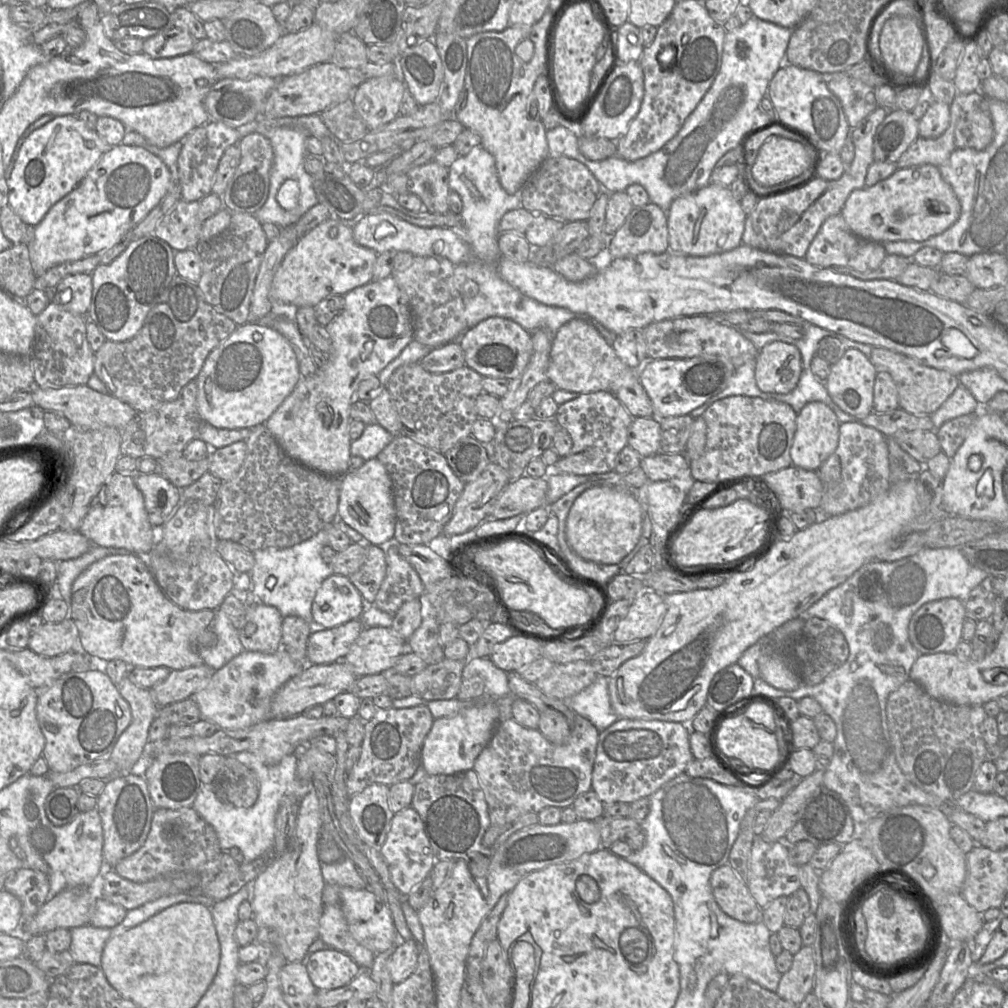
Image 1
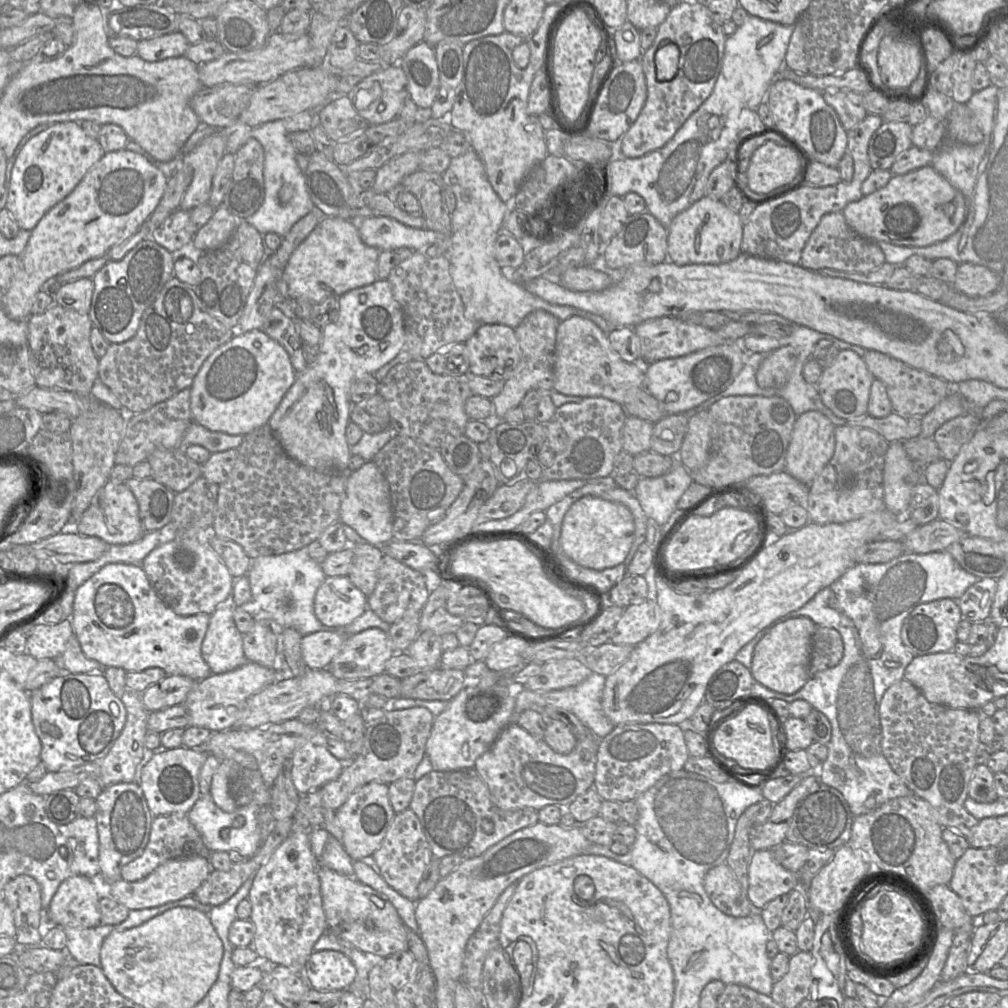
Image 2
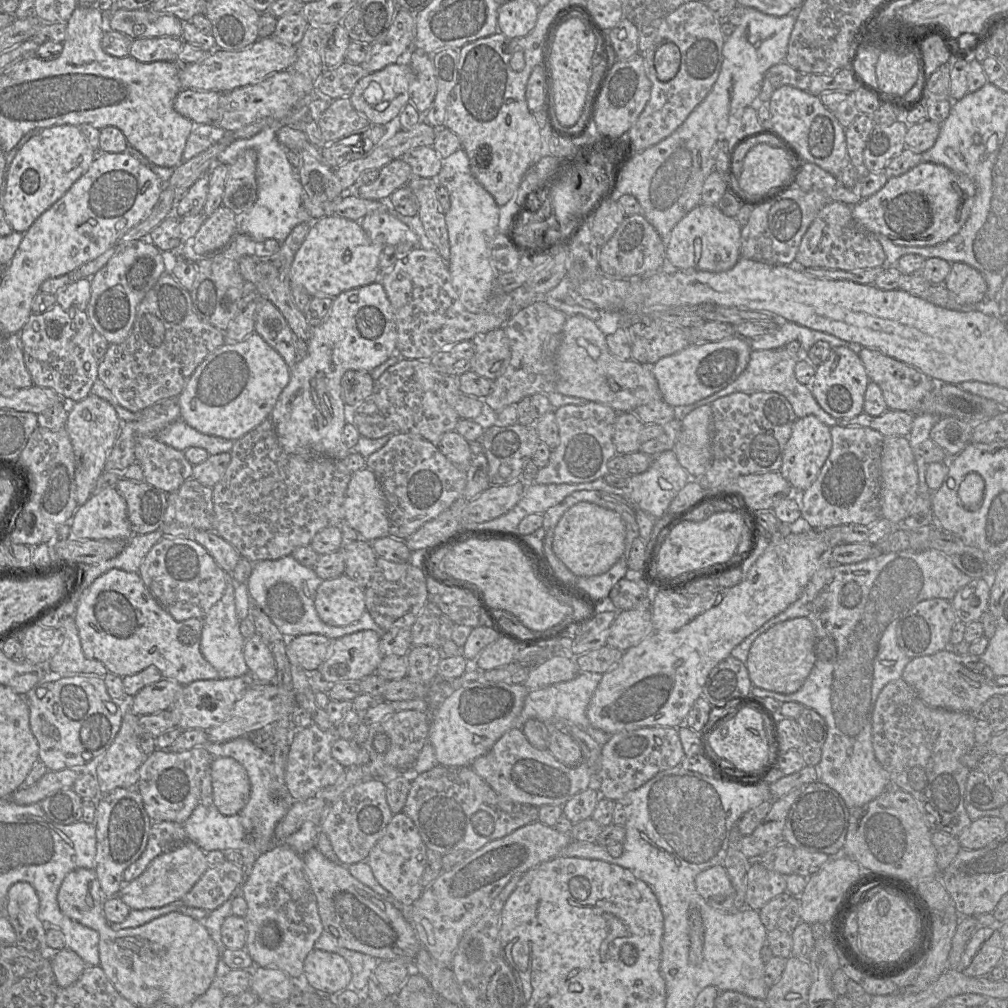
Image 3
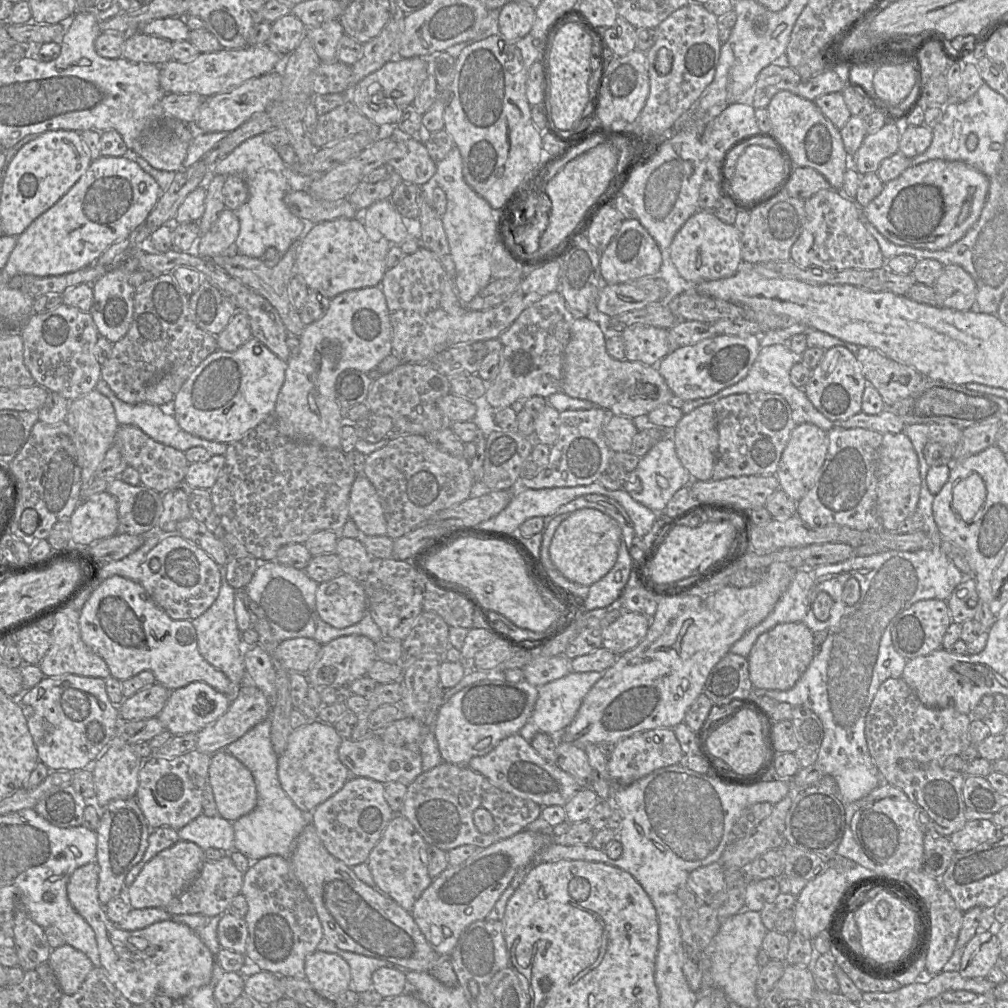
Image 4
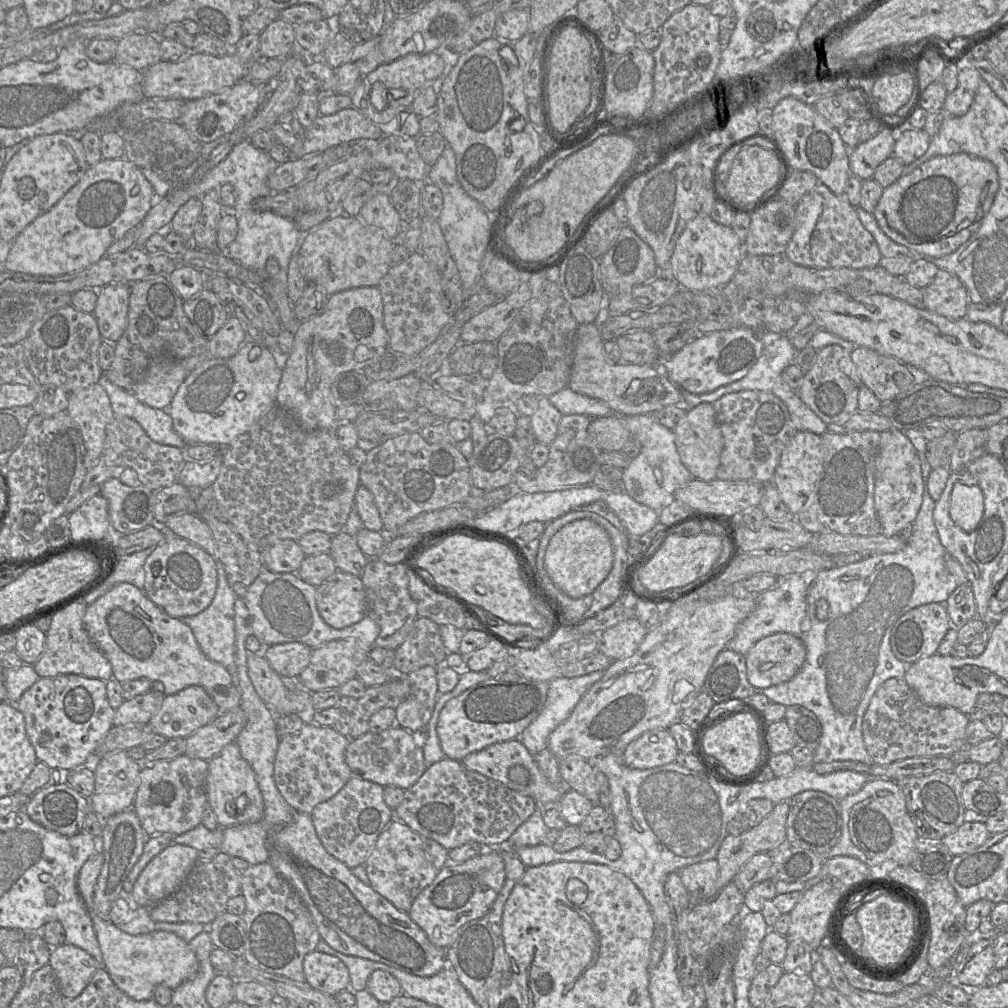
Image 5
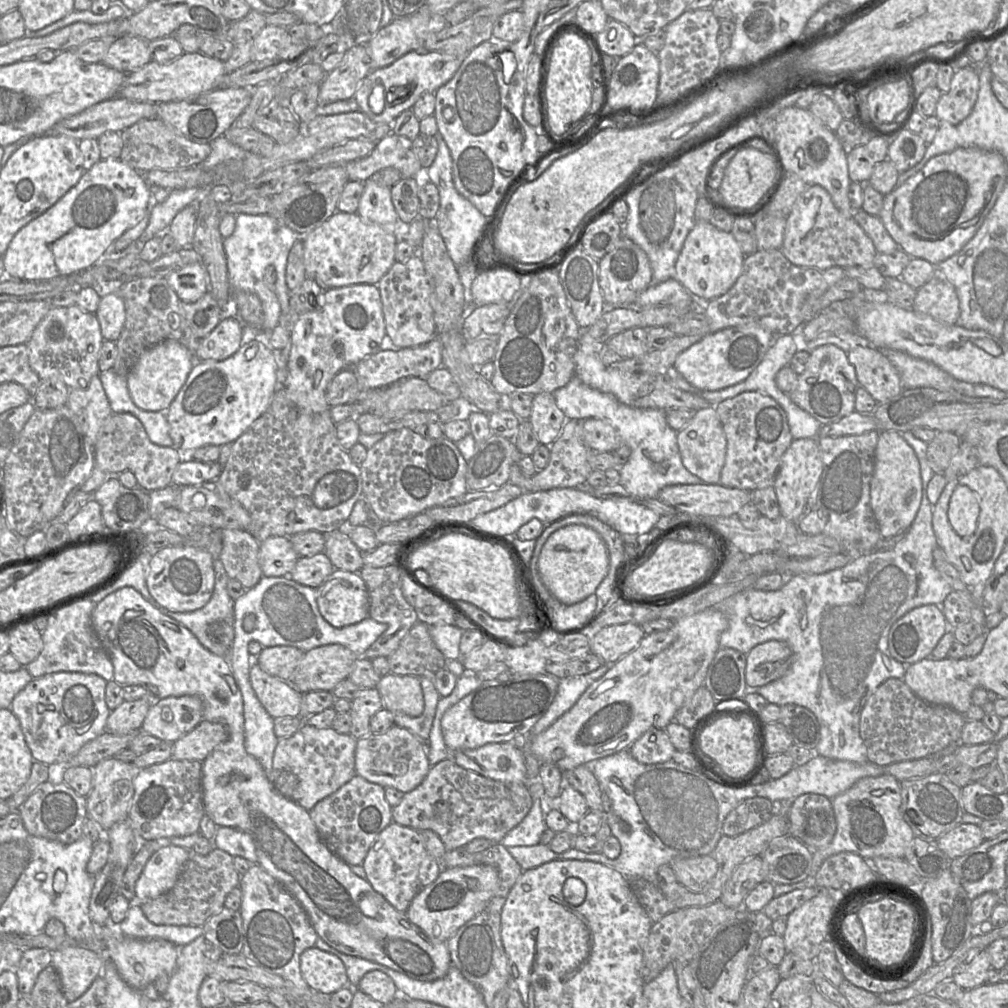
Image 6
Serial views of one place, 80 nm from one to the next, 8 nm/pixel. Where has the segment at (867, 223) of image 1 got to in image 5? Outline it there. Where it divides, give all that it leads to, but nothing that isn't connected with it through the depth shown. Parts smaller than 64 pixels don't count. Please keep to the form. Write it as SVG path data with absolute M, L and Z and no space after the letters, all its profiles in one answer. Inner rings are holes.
M967 153L937 156L885 188L873 216L895 243L942 257L957 250L979 228L998 188L998 173L992 162Z

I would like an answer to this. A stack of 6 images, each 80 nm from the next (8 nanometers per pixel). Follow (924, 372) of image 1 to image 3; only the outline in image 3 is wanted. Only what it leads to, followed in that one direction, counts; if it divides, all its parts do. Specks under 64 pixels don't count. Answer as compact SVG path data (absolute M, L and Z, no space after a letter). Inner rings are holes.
M863 347L858 353L871 382L876 383L882 393L888 409L899 410L918 415L920 403L934 388L934 380L916 368L907 365L878 350Z

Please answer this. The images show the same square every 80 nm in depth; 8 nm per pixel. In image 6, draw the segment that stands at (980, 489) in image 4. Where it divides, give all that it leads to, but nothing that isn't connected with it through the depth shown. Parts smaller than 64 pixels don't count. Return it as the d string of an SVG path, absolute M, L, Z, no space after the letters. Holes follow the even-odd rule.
M958 485L950 498L948 520L961 537L971 536L977 527L980 514L978 494L965 485Z

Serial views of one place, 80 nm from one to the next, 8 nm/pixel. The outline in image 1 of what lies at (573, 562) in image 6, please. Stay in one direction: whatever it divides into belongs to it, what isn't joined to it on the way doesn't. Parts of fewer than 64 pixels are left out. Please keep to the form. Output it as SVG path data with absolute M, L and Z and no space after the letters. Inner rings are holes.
M595 486L573 502L565 525L570 548L581 558L598 564L619 564L636 546L642 534L641 504L621 487Z

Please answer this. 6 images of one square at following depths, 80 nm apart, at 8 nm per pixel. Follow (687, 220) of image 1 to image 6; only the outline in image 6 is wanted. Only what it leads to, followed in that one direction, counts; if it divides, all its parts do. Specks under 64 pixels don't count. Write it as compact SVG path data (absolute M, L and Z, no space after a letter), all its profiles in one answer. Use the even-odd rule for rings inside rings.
M697 222L687 235L675 263L675 278L692 296L706 303L725 294L742 272L746 255L731 232L725 232L708 222Z

